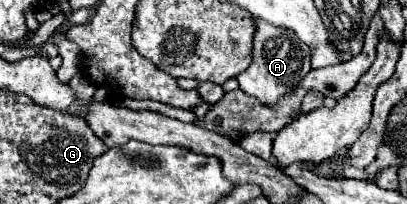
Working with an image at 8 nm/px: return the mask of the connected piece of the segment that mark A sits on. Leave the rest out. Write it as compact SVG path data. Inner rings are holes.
M255 19L255 35L253 35L253 63L247 71L237 75L239 89L247 95L257 97L263 105L275 105L279 97L289 93L297 83L311 71L311 51L299 41L299 37L283 27L275 27L263 19Z

